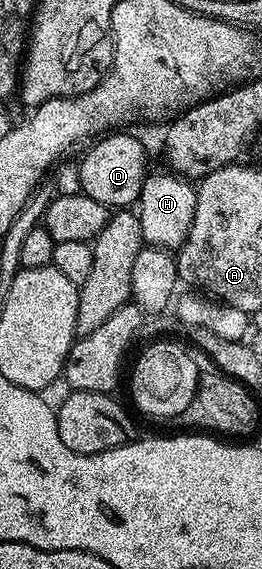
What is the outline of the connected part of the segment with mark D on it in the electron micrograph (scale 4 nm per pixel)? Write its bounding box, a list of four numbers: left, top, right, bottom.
[78,131,150,211]

